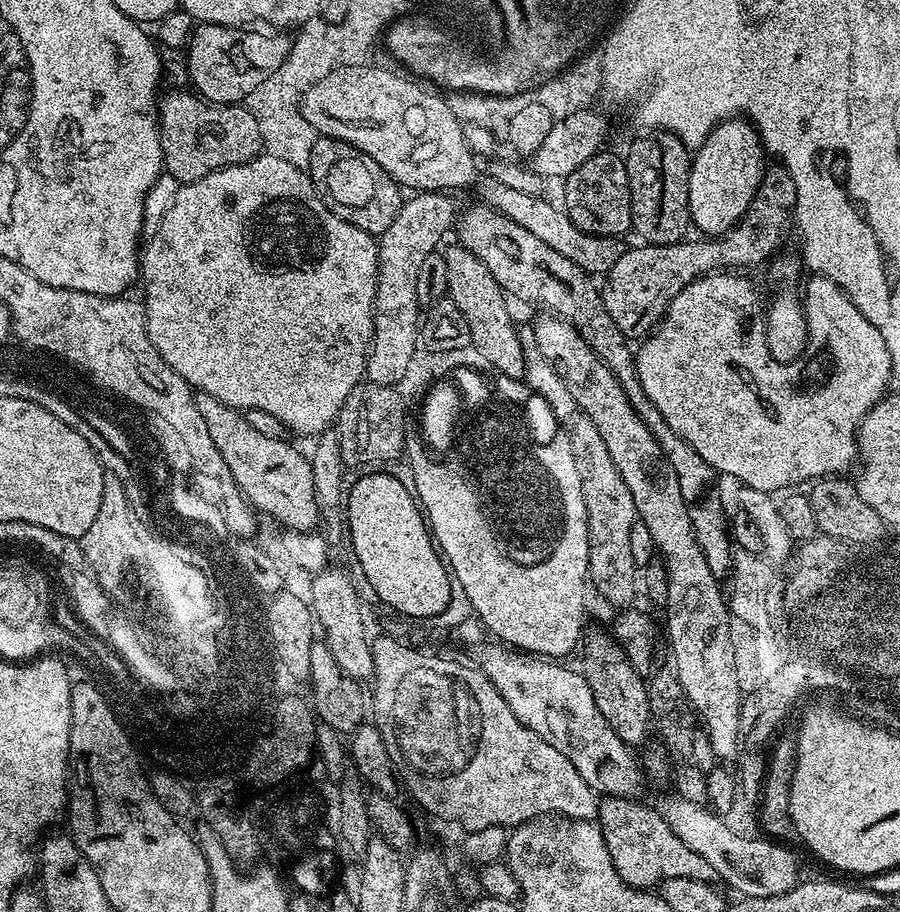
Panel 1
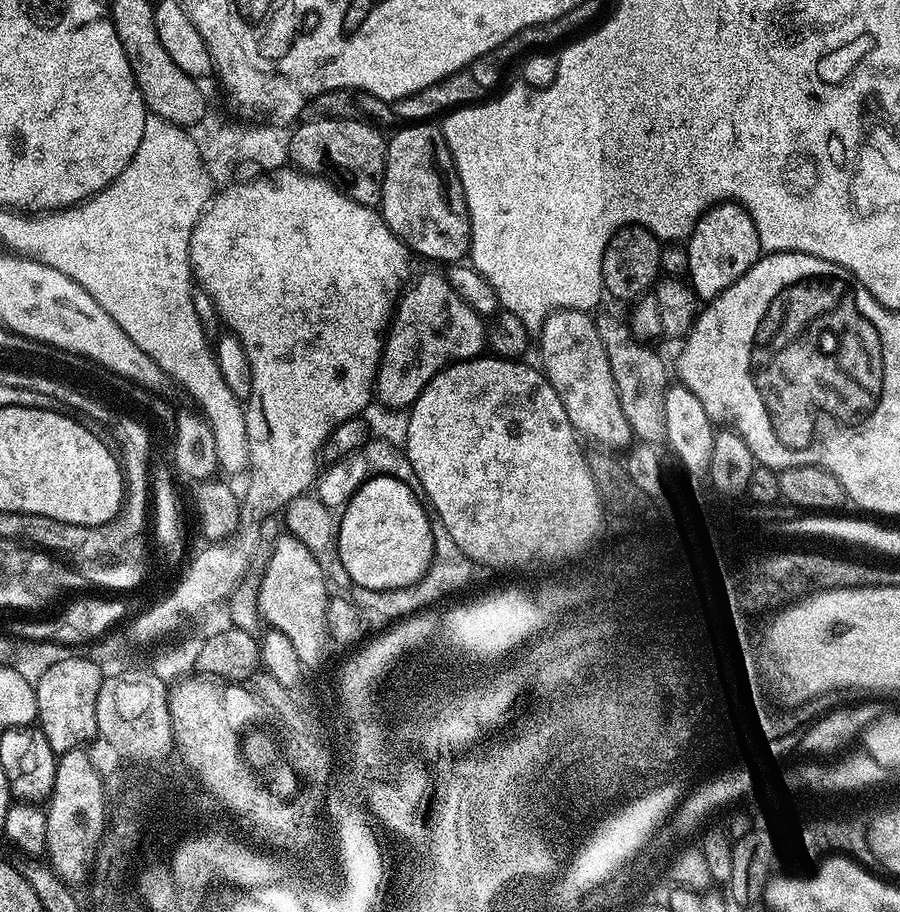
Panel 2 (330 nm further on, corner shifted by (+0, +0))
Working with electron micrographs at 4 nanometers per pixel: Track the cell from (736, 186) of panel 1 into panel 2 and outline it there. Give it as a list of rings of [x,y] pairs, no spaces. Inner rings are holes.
[[[735,202],[713,204],[708,211],[702,213],[699,222],[692,228],[692,234],[686,241],[686,247],[688,250],[686,280],[695,295],[704,302],[712,300],[718,294],[722,294],[722,290],[726,290],[734,282],[738,282],[738,278],[742,278],[746,274],[746,270],[753,268],[762,255],[758,230],[754,226],[750,214]]]

